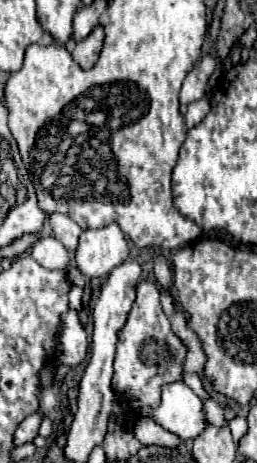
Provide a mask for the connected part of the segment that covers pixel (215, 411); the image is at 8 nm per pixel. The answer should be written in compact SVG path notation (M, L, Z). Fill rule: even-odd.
M204 400L206 404L206 420L210 420L210 424L214 426L224 426L224 414L222 414L222 406L218 406L214 400Z

